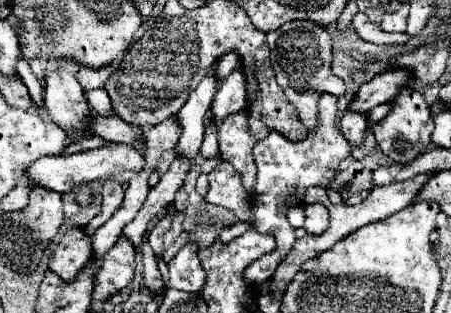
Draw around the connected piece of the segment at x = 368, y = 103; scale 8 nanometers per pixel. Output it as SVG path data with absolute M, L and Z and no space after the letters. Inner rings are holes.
M389 69L363 83L353 99L355 111L369 111L381 103L389 103L401 93L407 81L413 77L413 69Z

